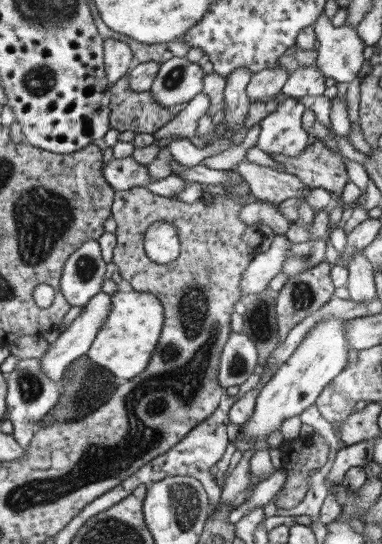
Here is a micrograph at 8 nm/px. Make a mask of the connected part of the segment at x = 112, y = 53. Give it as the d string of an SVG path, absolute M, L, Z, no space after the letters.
M104 40L104 70L111 85L127 74L134 65L131 48L122 41Z

